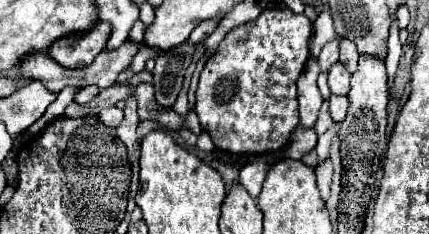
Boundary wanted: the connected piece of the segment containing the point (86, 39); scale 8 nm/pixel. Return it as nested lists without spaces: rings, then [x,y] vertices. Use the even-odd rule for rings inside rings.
[[[99,23],[83,35],[55,41],[49,55],[53,55],[53,59],[63,67],[85,67],[105,49],[105,39],[109,39],[109,23]]]

